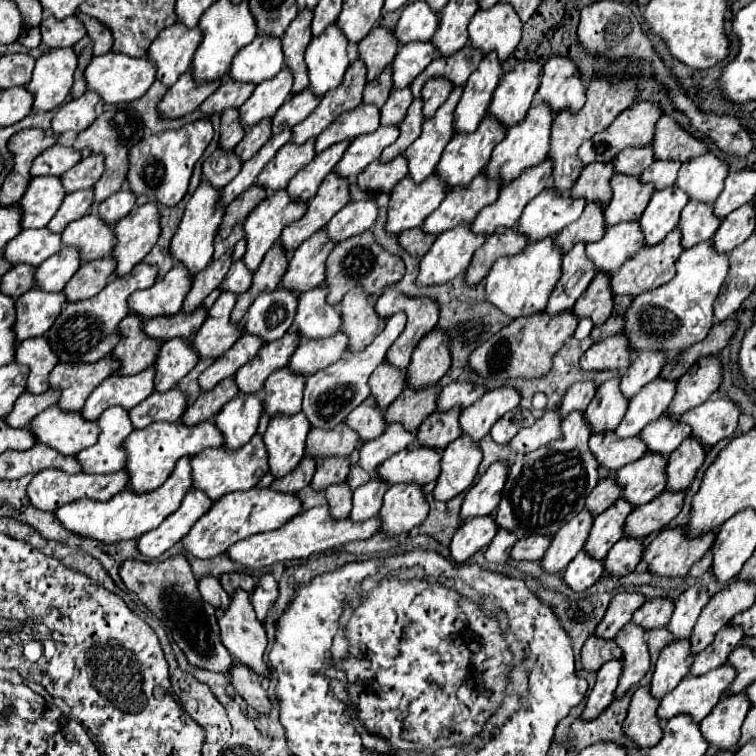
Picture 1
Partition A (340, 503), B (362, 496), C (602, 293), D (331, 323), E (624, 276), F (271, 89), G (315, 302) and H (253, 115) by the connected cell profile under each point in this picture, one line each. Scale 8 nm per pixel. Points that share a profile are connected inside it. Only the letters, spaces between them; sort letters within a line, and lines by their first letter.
A
B
C
D G
E
F H

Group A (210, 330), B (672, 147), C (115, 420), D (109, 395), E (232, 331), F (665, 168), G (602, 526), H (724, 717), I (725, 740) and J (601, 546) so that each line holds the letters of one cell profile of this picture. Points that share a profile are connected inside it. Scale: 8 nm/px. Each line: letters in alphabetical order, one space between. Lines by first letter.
A E
B
C
D
F
G J
H I

